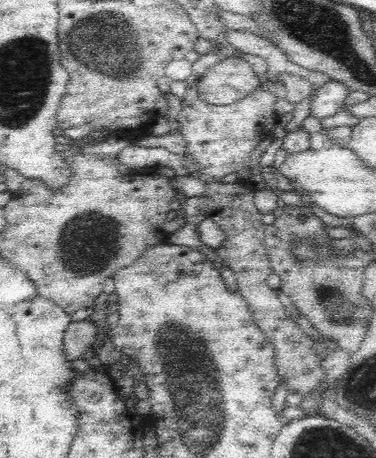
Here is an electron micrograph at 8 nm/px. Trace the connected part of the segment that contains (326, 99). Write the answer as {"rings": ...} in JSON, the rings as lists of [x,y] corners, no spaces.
{"rings":[[[337,80],[325,84],[317,89],[311,101],[310,116],[320,121],[335,117],[344,110],[344,102],[348,95],[349,89]]]}

